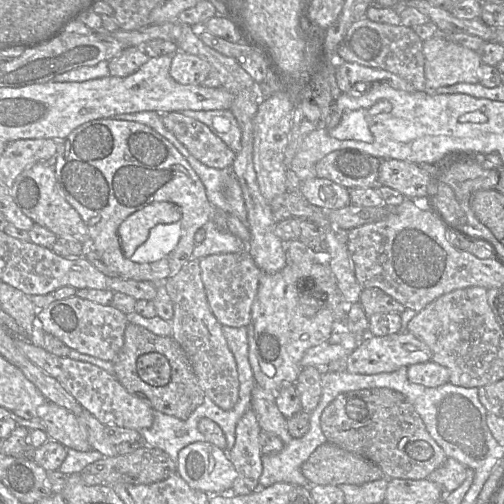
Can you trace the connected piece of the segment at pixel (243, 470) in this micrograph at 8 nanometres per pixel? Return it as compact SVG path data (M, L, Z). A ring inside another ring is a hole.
M252 408L239 419L235 429L235 444L227 452L232 462L236 478L232 485L232 493L247 495L259 488L262 473L262 454L259 444L261 428Z

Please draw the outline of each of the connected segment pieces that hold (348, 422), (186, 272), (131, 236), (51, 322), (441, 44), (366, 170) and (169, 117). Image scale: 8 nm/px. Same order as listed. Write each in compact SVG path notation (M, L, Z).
M365 388L340 393L322 412L320 425L328 442L367 458L378 465L389 479L425 479L448 458L428 433L409 399L390 388Z
M190 259L163 283L173 303L173 339L186 353L205 396L223 410L232 409L239 396L237 364L228 347L222 325L209 307L201 278L200 260Z
M167 201L152 203L128 216L118 228L123 254L126 258L149 237L150 230L157 224L175 223L181 220L180 208Z
M77 295L54 301L49 306L38 309L37 317L46 333L60 339L71 350L111 362L124 344L124 334L129 323L127 314L112 305L101 305Z
M438 32L423 41L423 54L426 87L429 89L480 82L482 61L477 51L454 43L443 33Z
M352 149L336 150L315 165L317 177L331 180L347 189L377 187L382 160Z
M181 112L164 114L163 123L190 154L204 165L217 169L232 167L236 153L206 124Z

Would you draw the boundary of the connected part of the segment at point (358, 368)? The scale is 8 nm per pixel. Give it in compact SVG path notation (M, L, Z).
M409 331L385 336L368 334L360 341L360 344L348 356L346 361L346 371L355 374L371 375L382 372L393 372L401 367L432 361L432 351L425 342Z

